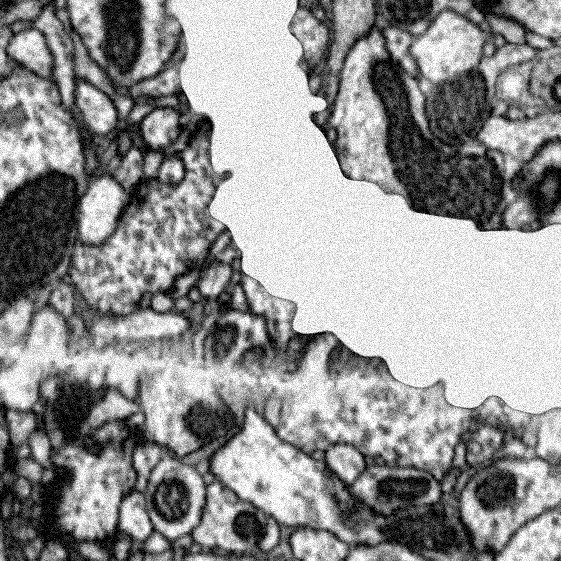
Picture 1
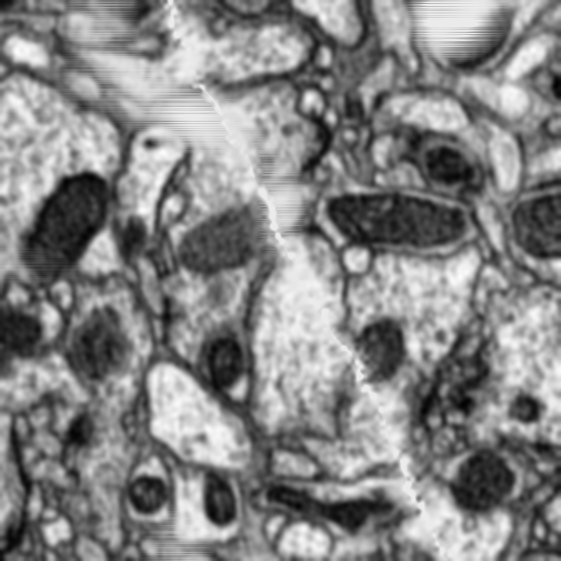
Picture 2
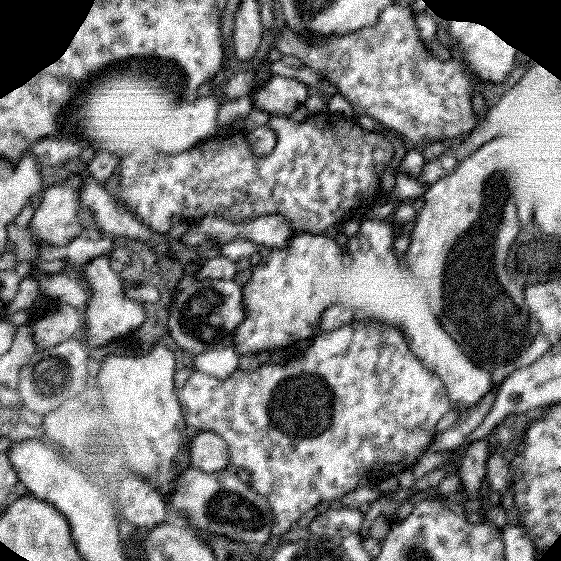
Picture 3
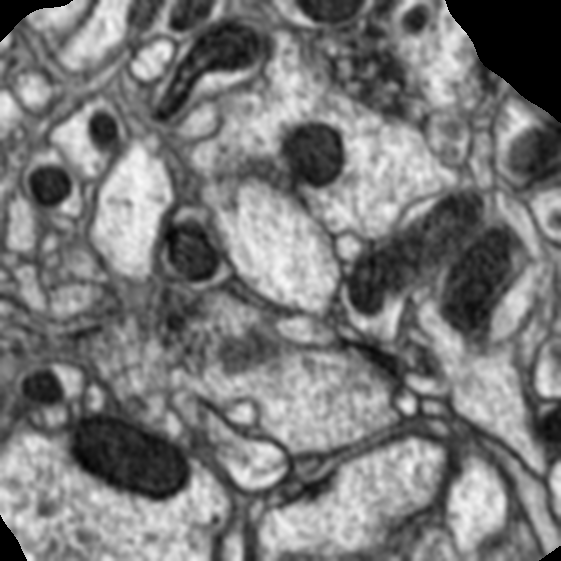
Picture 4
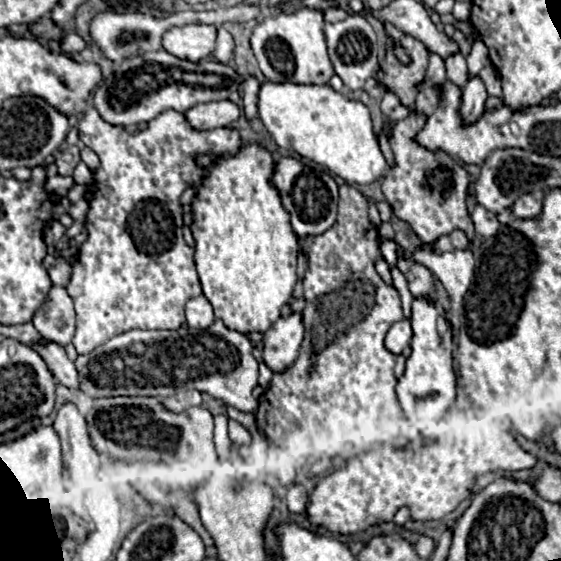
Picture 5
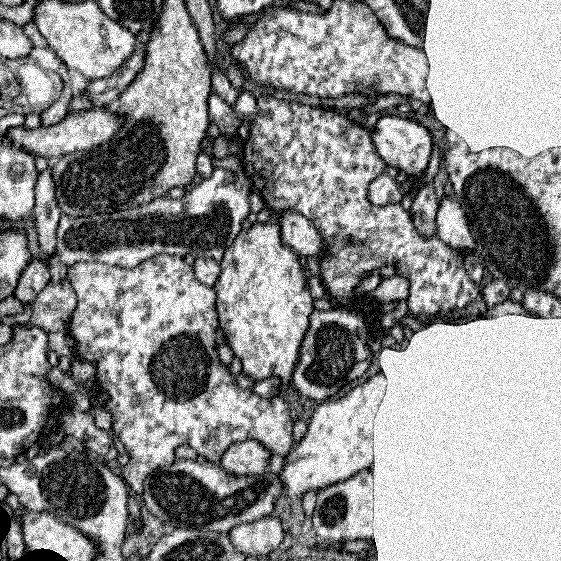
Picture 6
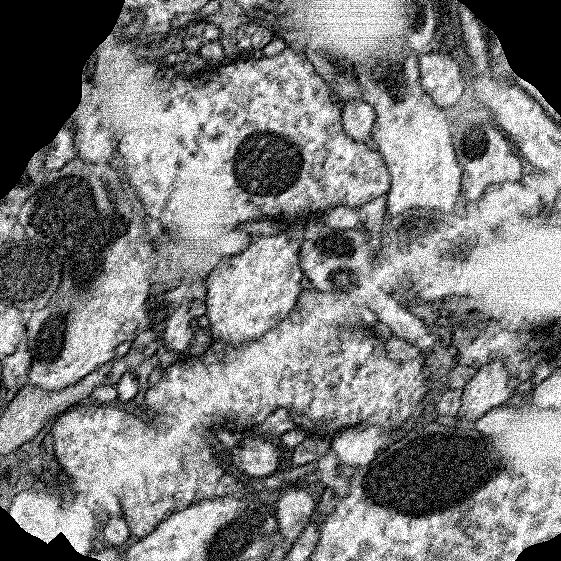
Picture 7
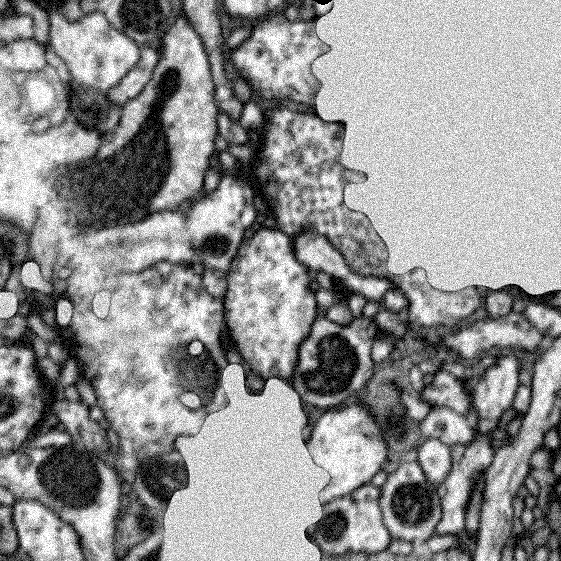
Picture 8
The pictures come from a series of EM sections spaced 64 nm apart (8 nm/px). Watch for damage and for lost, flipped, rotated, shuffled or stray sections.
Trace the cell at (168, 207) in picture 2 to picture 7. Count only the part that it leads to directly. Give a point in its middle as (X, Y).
(276, 423)

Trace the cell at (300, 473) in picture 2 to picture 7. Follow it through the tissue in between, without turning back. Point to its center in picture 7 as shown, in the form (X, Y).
(357, 119)

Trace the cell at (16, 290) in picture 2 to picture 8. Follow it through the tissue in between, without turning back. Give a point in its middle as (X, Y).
(550, 322)

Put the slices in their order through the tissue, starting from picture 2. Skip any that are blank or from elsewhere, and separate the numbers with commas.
2, 5, 4, 6, 8, 3, 1, 7

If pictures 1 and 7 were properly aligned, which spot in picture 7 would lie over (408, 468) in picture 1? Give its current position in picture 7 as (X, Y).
(319, 73)

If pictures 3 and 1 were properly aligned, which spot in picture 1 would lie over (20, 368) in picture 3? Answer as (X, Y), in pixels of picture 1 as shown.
(139, 509)

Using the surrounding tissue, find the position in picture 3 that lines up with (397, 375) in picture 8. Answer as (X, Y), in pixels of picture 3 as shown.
(139, 280)

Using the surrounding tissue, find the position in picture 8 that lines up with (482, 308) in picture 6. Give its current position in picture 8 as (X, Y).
(487, 317)

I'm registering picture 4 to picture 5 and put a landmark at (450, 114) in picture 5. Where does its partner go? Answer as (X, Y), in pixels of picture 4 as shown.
(36, 304)

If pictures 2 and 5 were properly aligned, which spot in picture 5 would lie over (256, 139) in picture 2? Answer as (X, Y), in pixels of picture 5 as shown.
(322, 410)

